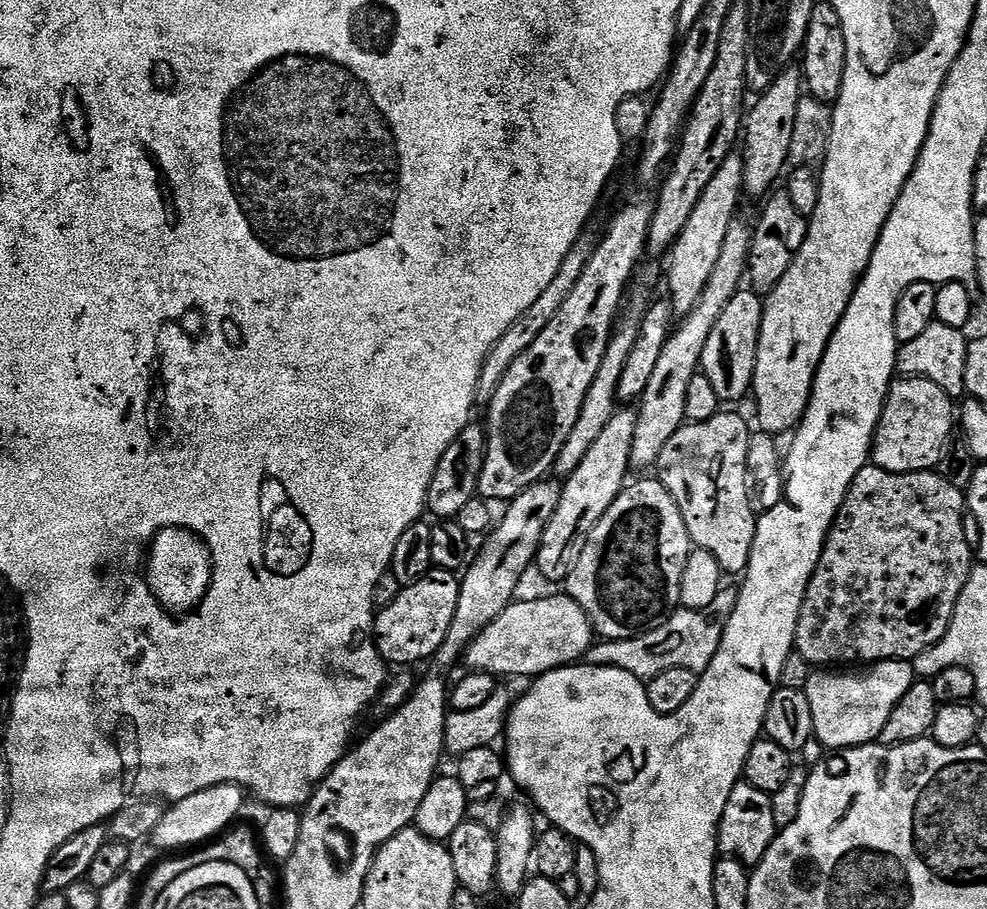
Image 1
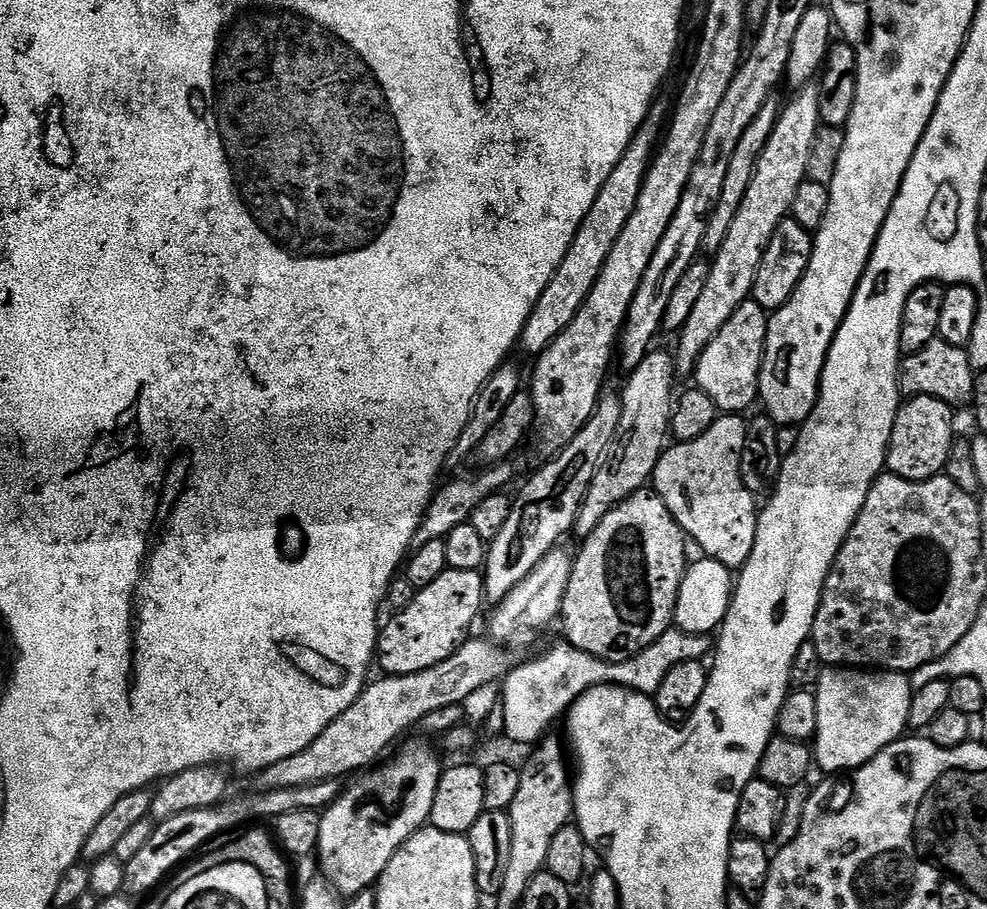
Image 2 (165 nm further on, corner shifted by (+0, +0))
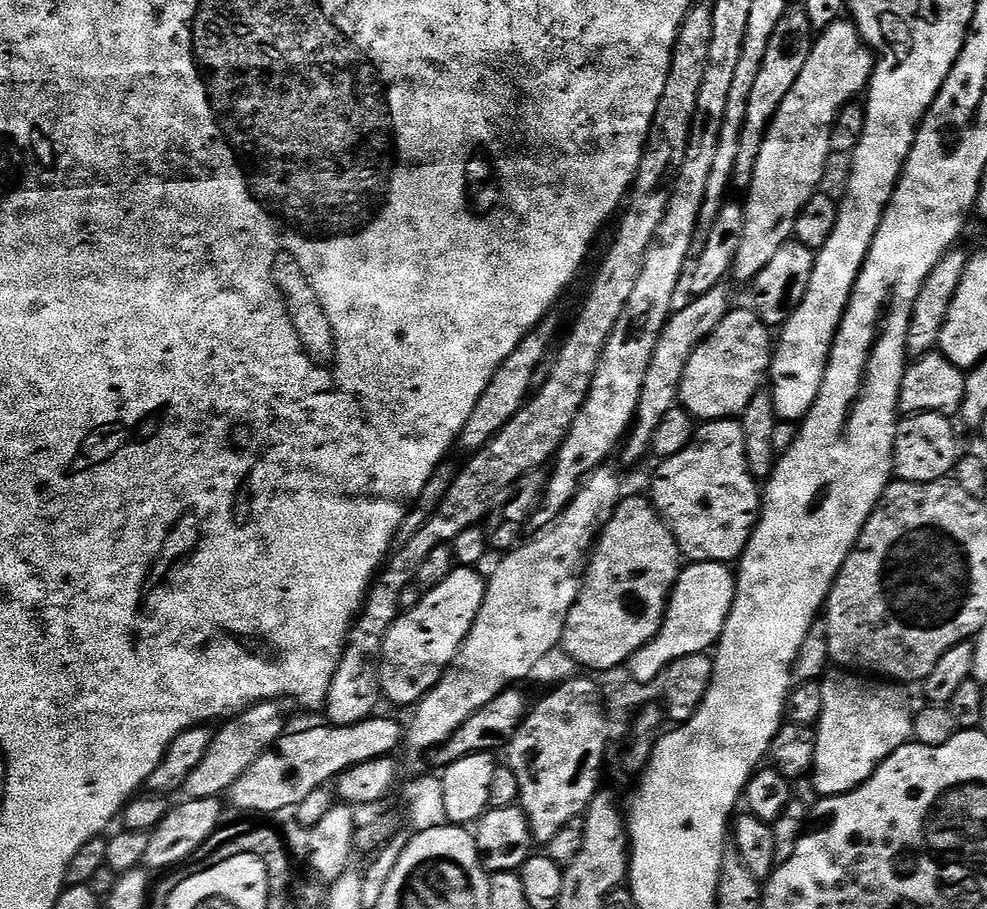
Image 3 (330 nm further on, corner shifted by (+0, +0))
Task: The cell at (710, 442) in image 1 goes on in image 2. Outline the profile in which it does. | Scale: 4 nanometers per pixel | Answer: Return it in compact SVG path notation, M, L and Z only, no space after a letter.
M736 414L721 415L714 422L714 426L710 426L706 434L702 434L702 438L676 442L665 447L651 478L655 492L660 495L662 502L666 502L670 514L680 523L685 537L691 543L693 540L704 551L701 553L707 559L722 562L733 570L743 568L754 550L758 519L757 497L752 495L750 489L744 485L744 479L740 477L740 455L746 438L746 424L740 419L741 417Z

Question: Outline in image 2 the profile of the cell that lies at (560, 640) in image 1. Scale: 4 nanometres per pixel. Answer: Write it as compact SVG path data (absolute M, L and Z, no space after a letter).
M469 638L457 652L446 658L446 662L430 666L430 670L418 670L418 674L401 676L384 674L379 677L381 680L373 679L350 706L350 710L342 710L342 714L338 714L338 718L334 718L334 722L330 722L330 726L326 726L326 730L322 730L322 734L318 734L318 738L306 746L306 750L260 769L255 777L255 787L273 792L279 788L308 786L319 780L345 778L350 772L356 774L375 765L385 755L383 752L403 732L415 729L420 720L426 718L426 714L442 710L442 706L464 704L487 684L495 680L495 684L503 681L514 667L514 660L508 652L511 651L507 647L497 644L491 638Z

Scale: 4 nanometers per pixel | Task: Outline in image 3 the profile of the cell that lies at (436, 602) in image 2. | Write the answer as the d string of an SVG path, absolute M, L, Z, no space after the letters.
M457 566L442 582L442 586L434 586L434 590L423 593L418 606L409 612L401 612L394 626L386 634L384 649L380 655L380 691L385 701L392 704L409 704L415 706L424 699L424 695L439 682L445 670L452 665L452 659L458 654L466 634L474 626L474 618L484 601L485 577L479 576L472 566Z

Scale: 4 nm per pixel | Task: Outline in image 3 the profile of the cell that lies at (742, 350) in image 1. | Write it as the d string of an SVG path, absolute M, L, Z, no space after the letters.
M729 311L728 317L696 347L686 366L680 383L679 403L697 421L711 422L739 417L746 410L746 406L750 406L750 398L754 398L765 387L772 362L774 340L773 337L768 337L770 329L761 322L755 311L747 311Z

